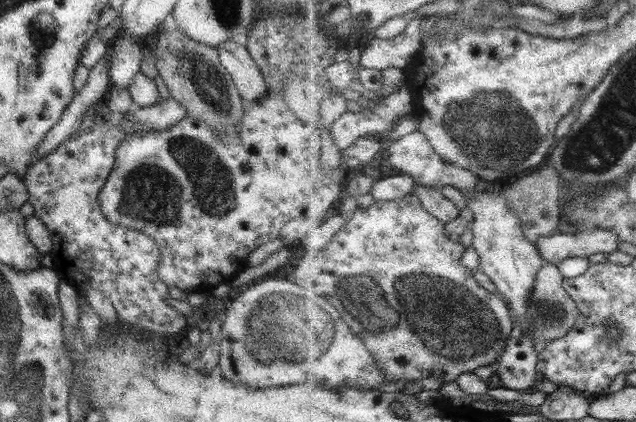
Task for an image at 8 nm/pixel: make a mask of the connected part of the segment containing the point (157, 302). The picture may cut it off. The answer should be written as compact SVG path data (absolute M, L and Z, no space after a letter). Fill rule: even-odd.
M173 97L159 100L149 107L135 108L129 111L119 125L94 125L77 137L71 137L61 144L53 153L36 161L22 177L29 193L28 203L34 207L32 217L39 218L50 229L54 246L49 255L54 261L54 269L61 279L71 282L77 289L86 291L95 288L102 291L105 297L115 306L120 321L134 325L140 333L167 338L183 330L187 320L185 315L175 310L166 302L166 298L175 296L158 276L156 267L160 261L160 249L152 237L146 233L129 229L122 225L112 224L103 215L99 193L103 189L111 170L115 167L115 152L119 142L129 133L137 131L167 131L177 121L185 119L187 110Z

